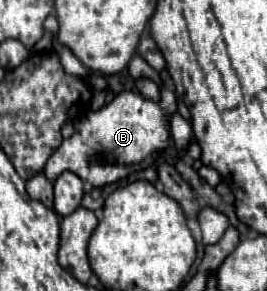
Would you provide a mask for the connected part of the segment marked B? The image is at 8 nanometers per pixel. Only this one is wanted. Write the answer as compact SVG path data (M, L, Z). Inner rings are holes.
M159 85L159 89L159 103L145 99L139 93L123 91L103 109L83 115L83 123L81 117L75 119L73 123L79 123L75 127L75 133L65 139L49 157L43 171L45 177L53 181L63 171L73 171L83 181L89 181L95 187L103 187L153 165L157 159L157 151L169 145L169 115L177 109L175 93L163 85Z

